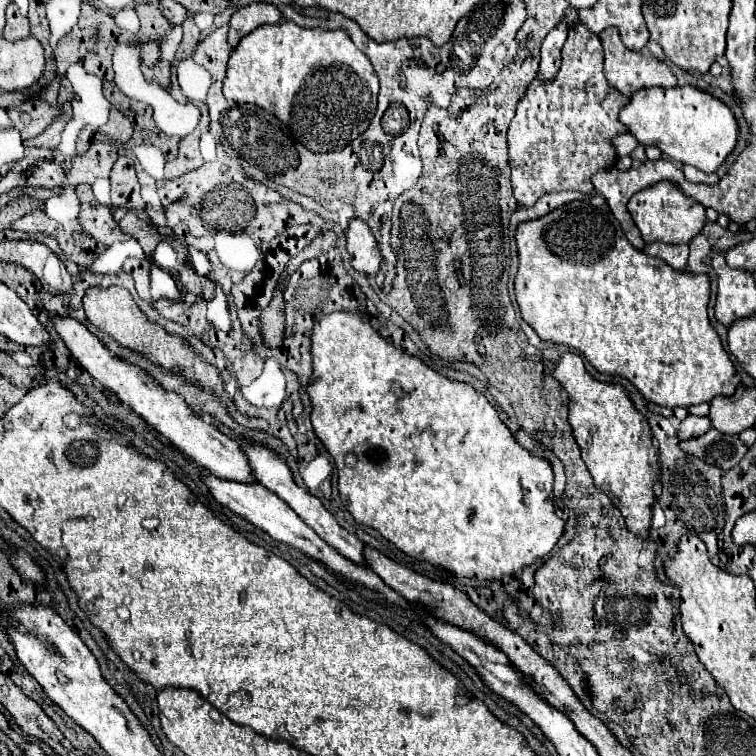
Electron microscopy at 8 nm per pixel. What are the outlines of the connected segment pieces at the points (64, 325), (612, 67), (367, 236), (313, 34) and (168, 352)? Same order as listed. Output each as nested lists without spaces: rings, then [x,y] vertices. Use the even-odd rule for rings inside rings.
[[[51,315],[49,319],[51,319],[55,331],[59,333],[59,337],[63,339],[63,343],[67,345],[67,349],[71,351],[71,355],[81,363],[81,367],[85,367],[89,371],[89,375],[101,387],[111,389],[111,393],[115,393],[121,403],[129,405],[155,431],[159,431],[163,437],[167,437],[179,451],[183,451],[185,455],[195,459],[201,467],[209,469],[219,479],[241,481],[241,483],[255,481],[251,467],[247,465],[247,459],[243,457],[243,451],[237,447],[237,443],[231,441],[229,437],[225,437],[223,433],[219,433],[211,423],[201,419],[197,413],[193,413],[191,407],[185,403],[183,395],[163,389],[147,371],[143,371],[141,367],[137,367],[137,365],[117,357],[115,353],[111,353],[103,345],[103,341],[97,335],[93,335],[77,319],[59,317],[59,315]]]
[[[605,29],[601,33],[601,43],[603,43],[603,49],[605,49],[605,77],[607,77],[607,83],[611,87],[615,87],[617,91],[621,91],[623,95],[631,97],[635,91],[643,89],[643,87],[675,87],[677,85],[677,79],[675,75],[671,73],[671,69],[663,63],[663,61],[657,61],[655,57],[643,53],[643,51],[631,51],[627,49],[621,39],[619,39],[619,33],[615,29]]]
[[[355,217],[351,219],[345,237],[347,237],[347,251],[351,255],[351,265],[365,275],[379,273],[383,259],[379,245],[375,243],[375,237],[371,233],[371,227],[363,219]]]
[[[279,21],[275,25],[261,25],[259,29],[247,33],[247,37],[243,37],[239,41],[239,45],[233,49],[233,53],[229,57],[229,63],[227,63],[227,79],[223,83],[223,95],[229,101],[235,101],[235,103],[253,103],[253,105],[263,107],[265,111],[277,115],[283,123],[287,123],[287,127],[291,129],[293,137],[297,137],[303,147],[307,147],[307,149],[311,149],[315,153],[327,153],[327,151],[343,149],[343,131],[345,131],[343,127],[347,125],[347,121],[351,121],[349,127],[353,127],[353,129],[355,127],[363,127],[363,125],[367,129],[367,125],[371,123],[371,119],[375,115],[375,109],[377,109],[377,93],[379,93],[379,77],[377,77],[371,61],[365,57],[365,53],[361,53],[353,45],[351,37],[347,37],[347,33],[343,33],[343,29],[335,29],[335,31],[327,31],[327,29],[305,29],[305,27],[299,27],[299,25],[291,23],[291,21]],[[329,131],[333,133],[331,145],[329,145],[329,135],[327,135]]]
[[[89,287],[85,297],[83,297],[83,307],[85,307],[85,313],[87,313],[87,319],[99,327],[101,331],[109,333],[117,343],[121,343],[123,347],[129,347],[129,349],[135,349],[143,355],[147,355],[151,361],[167,367],[167,369],[181,369],[183,375],[187,379],[195,379],[199,381],[201,387],[205,389],[211,389],[215,391],[221,401],[227,405],[227,411],[229,415],[243,427],[247,429],[269,429],[269,423],[265,419],[257,419],[257,417],[247,417],[243,415],[231,401],[231,397],[227,395],[225,391],[225,383],[221,379],[221,373],[209,363],[205,361],[189,343],[187,339],[179,337],[179,335],[171,335],[167,333],[159,323],[153,323],[147,319],[147,315],[137,307],[137,303],[133,301],[131,293],[125,289],[125,287]]]

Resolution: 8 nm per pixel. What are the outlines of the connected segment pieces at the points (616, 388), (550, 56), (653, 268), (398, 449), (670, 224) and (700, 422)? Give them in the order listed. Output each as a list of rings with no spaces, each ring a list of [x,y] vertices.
[[[567,351],[559,359],[553,377],[559,379],[569,395],[569,425],[573,427],[581,457],[595,485],[605,493],[611,491],[615,505],[625,517],[627,529],[647,539],[651,529],[651,507],[657,501],[655,481],[661,477],[661,465],[645,415],[637,411],[625,387],[593,379],[577,353]]]
[[[561,21],[545,37],[545,41],[541,45],[541,65],[539,65],[539,73],[537,73],[539,79],[551,79],[557,73],[557,69],[561,65],[559,53],[561,53],[561,47],[563,47],[565,39],[567,39],[567,31],[569,31],[567,21]]]
[[[595,193],[595,195],[589,195],[589,197],[581,199],[581,201],[573,201],[573,203],[567,203],[567,205],[563,205],[563,207],[557,207],[555,211],[547,213],[547,215],[545,215],[545,217],[541,217],[541,219],[521,223],[515,235],[517,235],[517,251],[519,251],[519,271],[517,271],[517,277],[515,277],[515,295],[517,295],[517,303],[519,303],[519,307],[521,307],[521,315],[523,315],[523,319],[525,319],[525,321],[527,321],[527,323],[535,329],[535,333],[537,333],[543,341],[563,343],[563,345],[567,345],[567,347],[571,347],[571,349],[577,349],[579,353],[583,353],[583,355],[589,359],[589,363],[591,363],[591,365],[593,365],[599,373],[621,375],[621,377],[629,379],[629,381],[631,381],[631,383],[639,389],[639,393],[641,393],[647,401],[657,403],[657,405],[663,405],[663,407],[671,407],[671,409],[673,409],[673,407],[691,407],[691,405],[711,403],[711,399],[715,399],[715,397],[719,397],[719,395],[731,395],[731,393],[735,393],[735,383],[733,383],[733,377],[735,377],[735,365],[731,363],[731,359],[729,359],[727,351],[723,349],[721,339],[719,339],[719,335],[715,333],[715,329],[711,327],[711,323],[709,323],[709,315],[707,315],[707,305],[709,305],[709,295],[711,295],[711,279],[709,279],[709,275],[693,275],[693,273],[687,273],[687,271],[675,271],[675,269],[671,269],[665,261],[661,261],[661,259],[657,259],[657,257],[649,257],[649,255],[641,253],[639,249],[635,249],[635,247],[627,241],[627,237],[625,237],[625,233],[623,233],[623,229],[621,229],[619,221],[615,221],[615,217],[613,217],[613,213],[611,213],[611,209],[609,209],[609,205],[607,205],[605,197],[601,197],[601,195],[597,195],[597,193]]]
[[[333,311],[323,317],[313,327],[311,335],[311,353],[313,353],[313,375],[309,381],[311,395],[311,423],[315,435],[323,441],[329,455],[335,461],[339,475],[339,495],[347,511],[361,525],[377,529],[387,541],[391,541],[405,555],[415,559],[425,559],[433,565],[439,565],[451,571],[455,577],[475,577],[475,579],[501,579],[503,575],[513,575],[515,571],[535,563],[537,559],[549,555],[557,541],[565,533],[565,521],[557,517],[553,505],[553,469],[545,457],[535,457],[525,447],[521,447],[511,431],[503,425],[497,411],[489,405],[483,393],[475,391],[469,383],[459,383],[447,379],[445,375],[427,367],[421,359],[405,353],[403,349],[389,345],[363,317],[359,311]]]
[[[659,181],[639,193],[635,193],[627,205],[633,215],[635,225],[639,227],[645,243],[663,241],[663,243],[689,243],[705,225],[705,207],[695,199],[687,197],[679,185],[673,181]]]
[[[689,415],[687,419],[681,421],[681,427],[679,427],[679,439],[699,437],[699,435],[707,433],[709,429],[711,429],[711,421],[707,421],[707,417],[695,417],[695,415]]]

